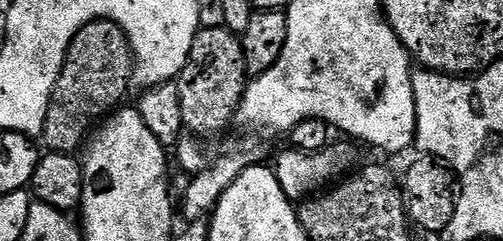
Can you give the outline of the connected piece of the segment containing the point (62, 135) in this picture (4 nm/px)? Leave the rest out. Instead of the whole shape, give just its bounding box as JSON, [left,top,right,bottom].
[42,20,134,153]

